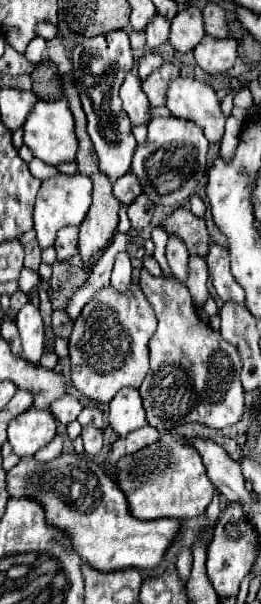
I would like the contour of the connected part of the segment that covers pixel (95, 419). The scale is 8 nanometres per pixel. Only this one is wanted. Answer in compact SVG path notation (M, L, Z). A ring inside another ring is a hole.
M86 406L82 412L80 412L80 416L78 416L78 422L82 424L82 426L96 426L96 428L102 428L104 424L102 424L102 412L100 412L100 408L98 406Z

